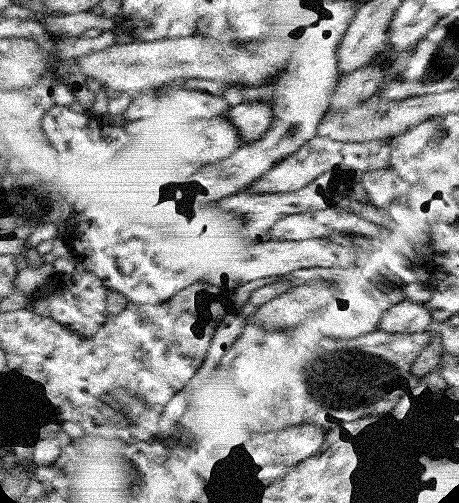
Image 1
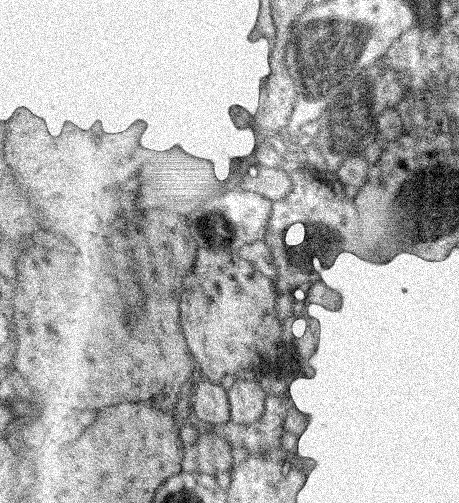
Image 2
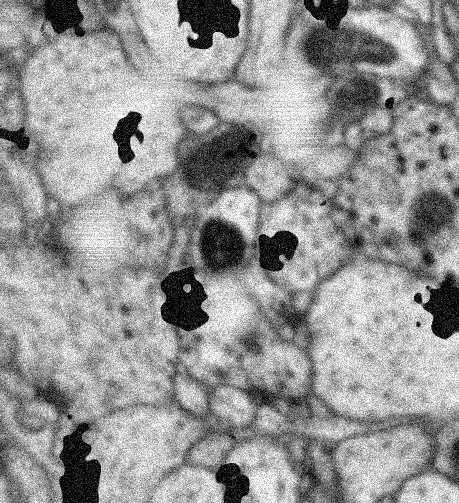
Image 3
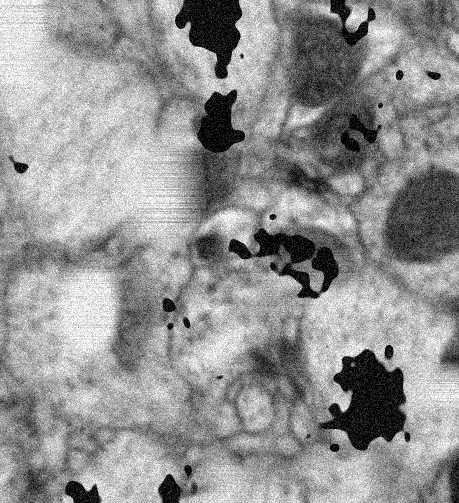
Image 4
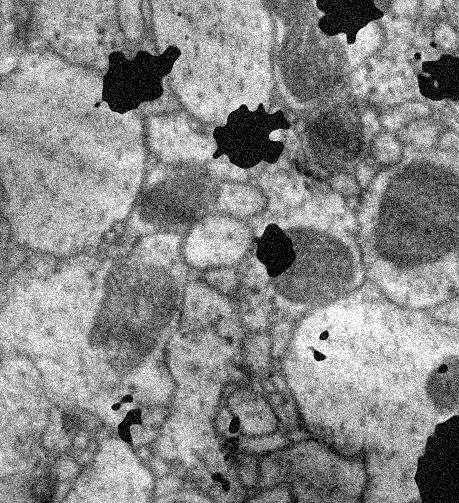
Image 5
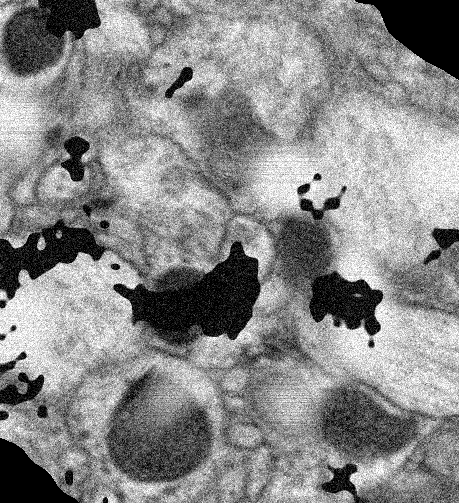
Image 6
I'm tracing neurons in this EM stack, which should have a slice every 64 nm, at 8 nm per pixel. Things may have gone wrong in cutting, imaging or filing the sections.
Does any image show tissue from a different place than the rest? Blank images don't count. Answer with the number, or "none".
1

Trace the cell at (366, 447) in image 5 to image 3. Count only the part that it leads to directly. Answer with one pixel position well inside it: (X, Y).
(399, 355)

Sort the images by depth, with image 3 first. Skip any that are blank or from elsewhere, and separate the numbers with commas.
3, 2, 4, 6, 5

